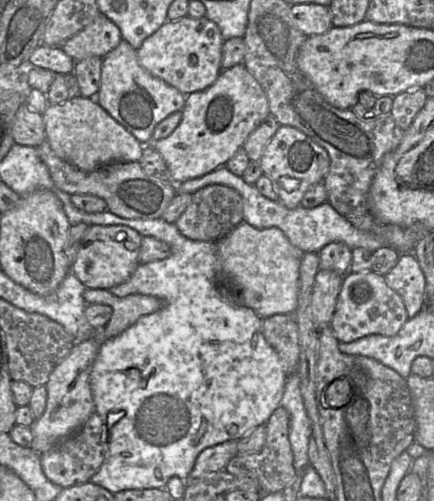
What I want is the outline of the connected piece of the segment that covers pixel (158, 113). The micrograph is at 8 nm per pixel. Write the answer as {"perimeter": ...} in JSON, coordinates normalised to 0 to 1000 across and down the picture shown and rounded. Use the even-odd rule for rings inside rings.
{"perimeter":[[[281,78],[267,96],[237,114],[230,178],[221,200],[320,283],[343,287],[357,253],[392,228],[424,216],[429,190],[346,148],[323,128],[316,100]]]}

